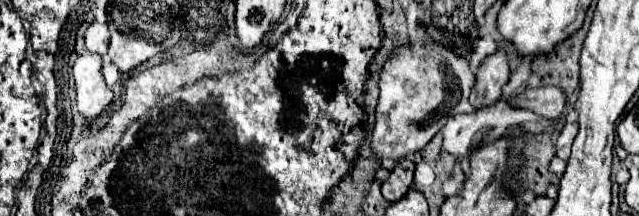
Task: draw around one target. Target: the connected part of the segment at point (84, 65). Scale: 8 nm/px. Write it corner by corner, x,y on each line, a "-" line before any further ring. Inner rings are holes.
94,53
80,55
74,63
74,79
78,111
86,119
98,117
112,103
112,91
102,77
102,57

